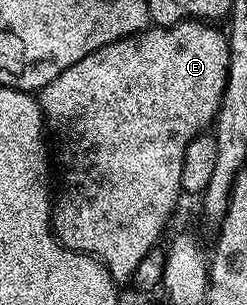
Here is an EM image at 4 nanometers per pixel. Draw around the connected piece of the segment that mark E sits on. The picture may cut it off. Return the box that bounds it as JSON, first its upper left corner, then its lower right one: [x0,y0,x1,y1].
[38,20,230,282]

